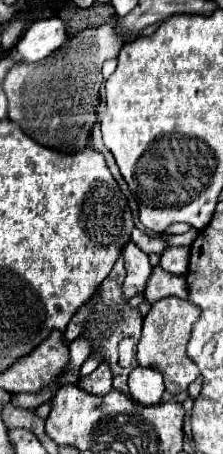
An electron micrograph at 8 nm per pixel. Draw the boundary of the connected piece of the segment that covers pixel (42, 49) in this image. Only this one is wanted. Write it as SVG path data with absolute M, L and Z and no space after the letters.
M58 17L42 19L32 23L32 27L26 31L26 35L18 41L16 51L22 55L24 61L34 63L40 59L46 59L50 53L60 49L66 41L66 25Z

